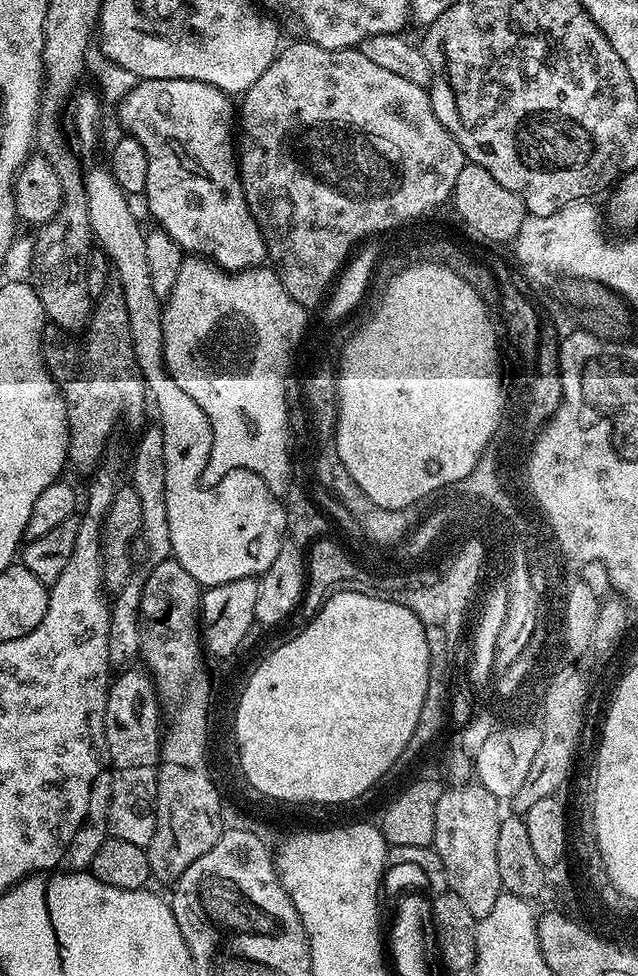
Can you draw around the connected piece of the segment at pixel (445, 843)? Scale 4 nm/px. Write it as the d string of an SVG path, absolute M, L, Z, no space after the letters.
M479 782L452 787L456 788L445 787L442 798L438 798L431 847L435 848L438 858L442 858L449 889L466 902L466 910L479 922L494 910L494 902L502 895L498 878L498 826L502 804Z

